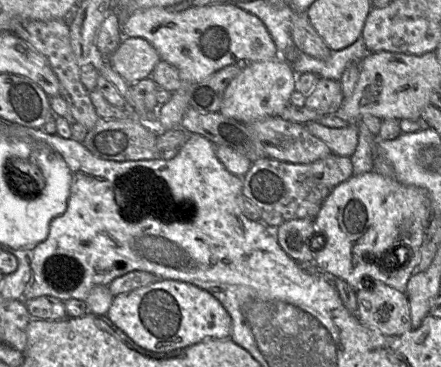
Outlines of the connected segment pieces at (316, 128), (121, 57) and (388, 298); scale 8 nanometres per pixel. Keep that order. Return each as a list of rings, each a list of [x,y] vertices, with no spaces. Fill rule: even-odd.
[[[308,122],[304,126],[307,130],[324,141],[331,152],[344,157],[351,157],[358,146],[359,134],[356,124],[349,124],[344,128],[329,128],[319,122]]]
[[[123,37],[109,58],[112,68],[129,84],[150,77],[160,60],[156,49],[139,37]]]
[[[376,280],[363,286],[356,292],[358,318],[363,325],[386,336],[399,336],[413,329],[405,293]]]

